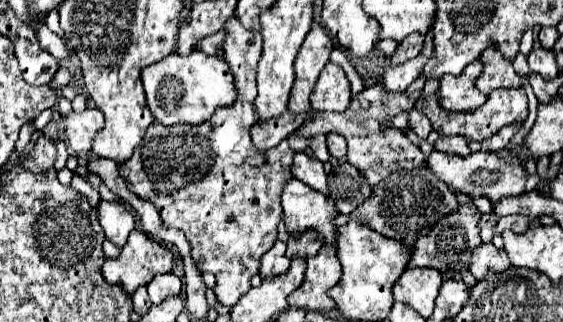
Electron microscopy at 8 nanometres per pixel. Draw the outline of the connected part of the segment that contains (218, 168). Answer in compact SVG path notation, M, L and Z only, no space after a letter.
M232 16L226 26L226 40L224 40L224 60L234 72L236 84L236 100L228 108L218 108L206 124L190 126L190 124L174 124L164 126L152 122L142 138L140 146L134 148L134 154L126 164L120 164L120 176L126 180L126 186L142 200L152 202L162 222L170 228L178 228L186 234L188 242L192 244L192 254L196 264L202 272L212 272L218 280L216 284L216 298L226 304L234 306L240 296L250 290L250 278L258 274L260 258L274 246L276 242L276 228L282 220L282 206L278 204L278 188L292 178L290 164L292 164L292 150L288 142L282 140L276 148L260 152L250 138L250 128L258 122L258 114L254 110L256 98L256 66L262 52L262 34L254 30L246 30L236 16Z

